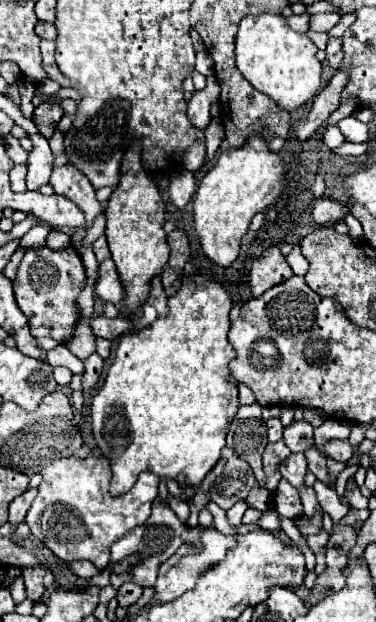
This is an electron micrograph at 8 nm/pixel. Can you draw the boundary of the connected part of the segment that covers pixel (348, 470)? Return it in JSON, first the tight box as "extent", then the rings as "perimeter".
{"extent":[336,465,357,498],"perimeter":[[[350,465],[346,467],[339,475],[337,478],[337,483],[336,483],[336,491],[339,497],[345,498],[345,492],[346,492],[346,484],[347,480],[352,477],[355,472],[357,471],[357,468],[355,468],[355,465]]]}

